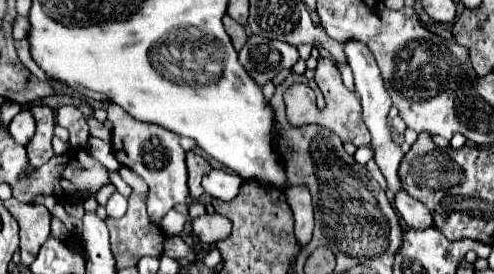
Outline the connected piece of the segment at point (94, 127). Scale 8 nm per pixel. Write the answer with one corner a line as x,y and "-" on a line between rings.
90,117
90,119
88,119
88,127
90,127
92,137
102,139
104,143
110,143
110,141
112,141
112,133
110,133
102,123
98,123
94,117

